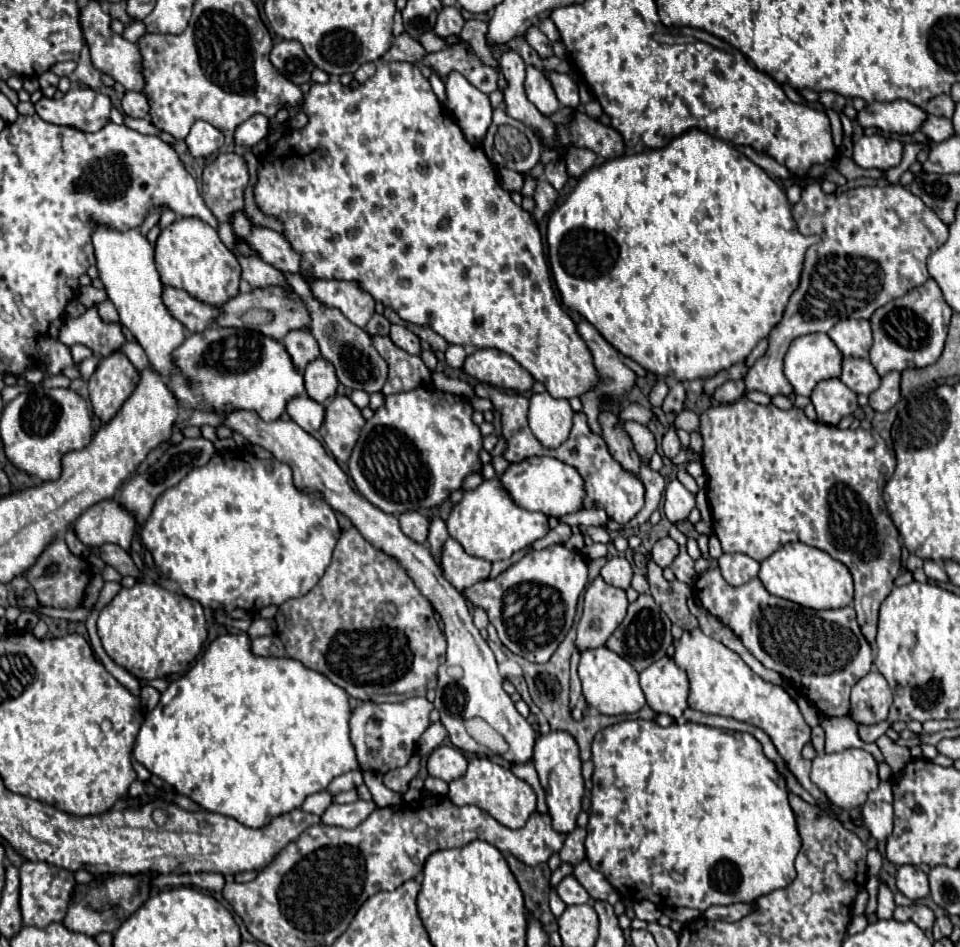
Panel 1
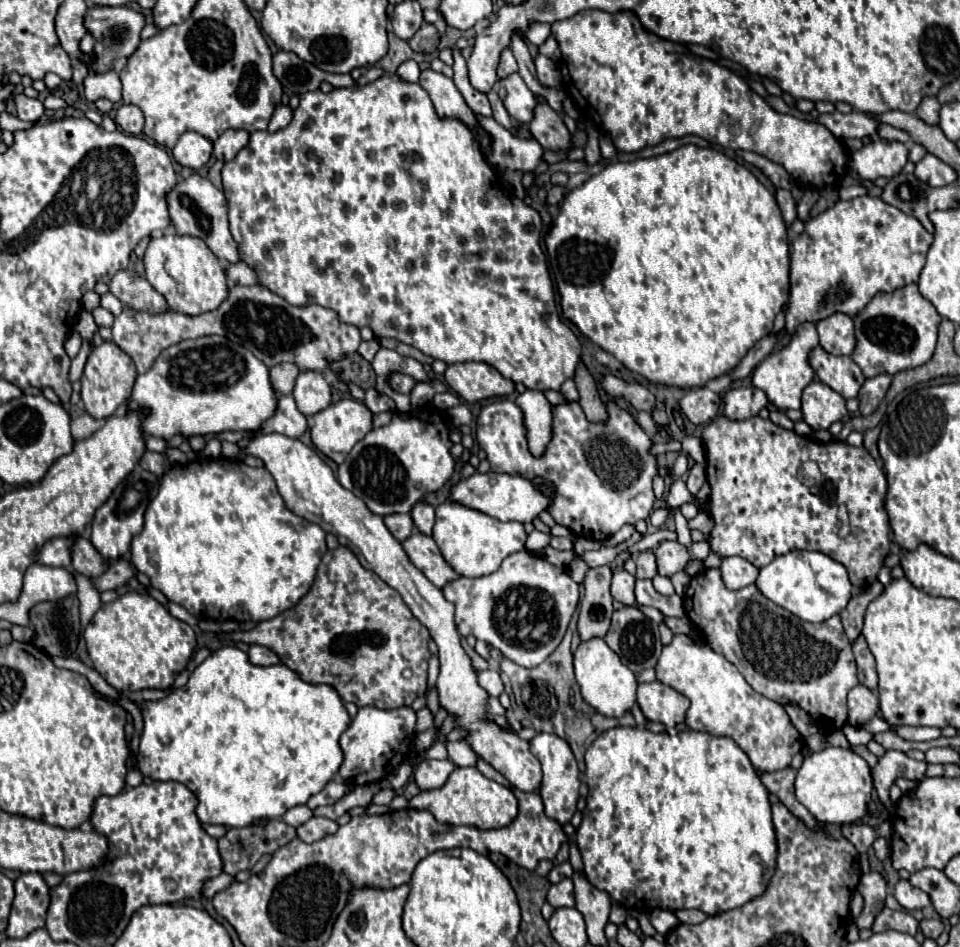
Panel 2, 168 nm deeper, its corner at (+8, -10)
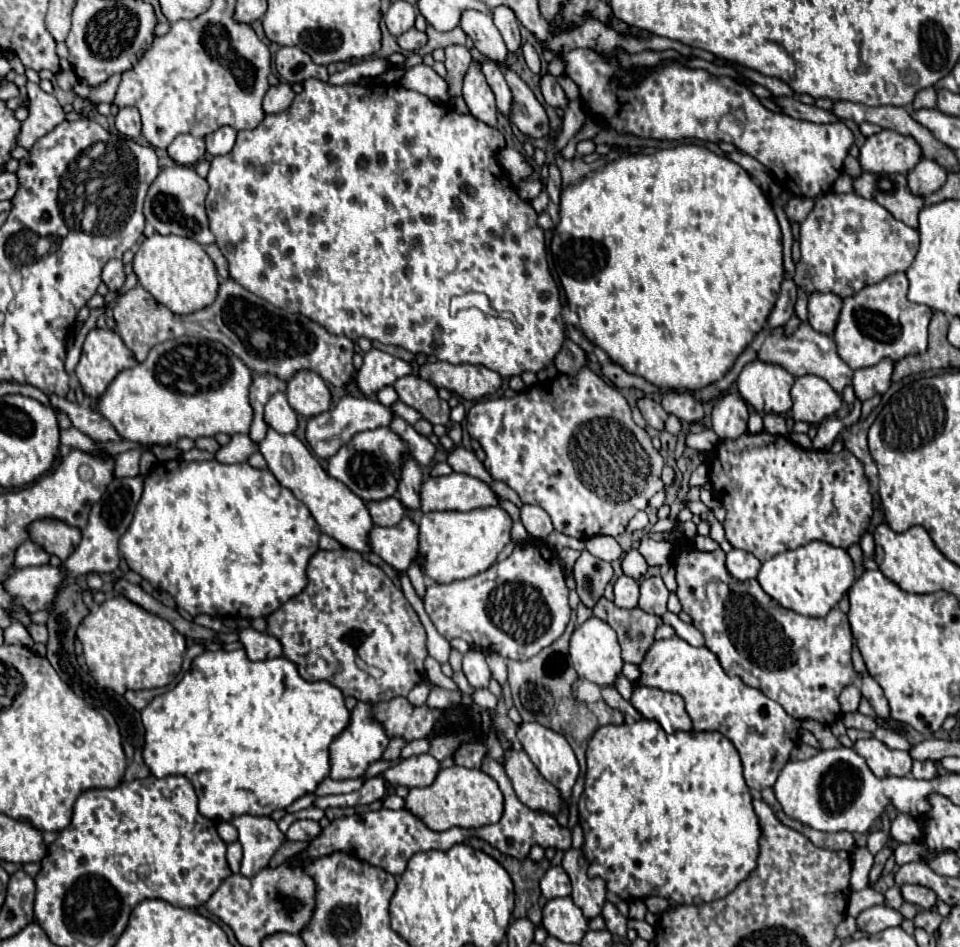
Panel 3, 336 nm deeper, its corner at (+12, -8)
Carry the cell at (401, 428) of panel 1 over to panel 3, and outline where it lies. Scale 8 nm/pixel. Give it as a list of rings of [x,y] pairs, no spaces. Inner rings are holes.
[[[389,428],[365,430],[355,434],[327,460],[327,474],[341,480],[351,492],[355,492],[365,502],[383,500],[397,492],[397,480],[405,452],[407,452],[405,442]]]

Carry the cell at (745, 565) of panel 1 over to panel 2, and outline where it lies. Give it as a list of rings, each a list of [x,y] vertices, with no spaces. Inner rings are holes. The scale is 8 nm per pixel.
[[[723,558],[721,566],[721,578],[729,590],[741,590],[757,580],[759,570],[749,564],[745,558]]]

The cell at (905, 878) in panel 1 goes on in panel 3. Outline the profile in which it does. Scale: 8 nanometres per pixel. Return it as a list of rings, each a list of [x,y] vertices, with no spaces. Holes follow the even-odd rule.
[[[905,884],[901,886],[901,892],[903,892],[903,898],[919,908],[933,908],[935,902],[937,902],[937,894],[931,890],[931,888],[925,888],[925,886],[911,886],[911,884]]]

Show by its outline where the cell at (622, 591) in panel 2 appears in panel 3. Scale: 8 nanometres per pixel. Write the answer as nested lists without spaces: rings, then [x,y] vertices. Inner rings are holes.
[[[621,576],[615,582],[615,606],[631,610],[639,606],[639,582],[629,578],[629,576]]]

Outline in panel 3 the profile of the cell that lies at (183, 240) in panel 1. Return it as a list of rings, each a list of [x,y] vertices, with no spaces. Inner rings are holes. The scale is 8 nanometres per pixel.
[[[153,234],[151,238],[145,238],[135,252],[133,272],[139,278],[139,284],[153,298],[175,314],[193,314],[201,308],[207,308],[215,300],[219,288],[215,264],[207,256],[205,248],[183,236]]]

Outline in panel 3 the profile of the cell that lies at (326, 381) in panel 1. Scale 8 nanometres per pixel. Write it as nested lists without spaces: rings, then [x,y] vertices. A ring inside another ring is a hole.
[[[299,370],[287,382],[289,406],[301,416],[317,416],[331,406],[331,392],[323,378],[313,370]]]

